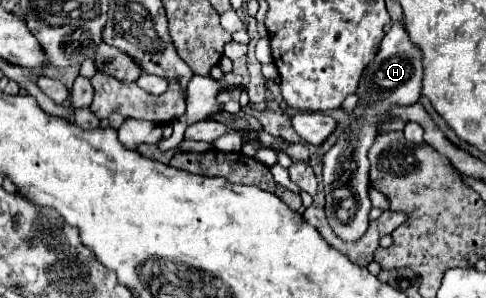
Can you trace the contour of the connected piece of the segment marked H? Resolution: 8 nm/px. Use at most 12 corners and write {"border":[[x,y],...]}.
{"border":[[393,24],[323,162],[327,220],[369,226],[367,152],[393,106],[421,96],[421,50]]}

